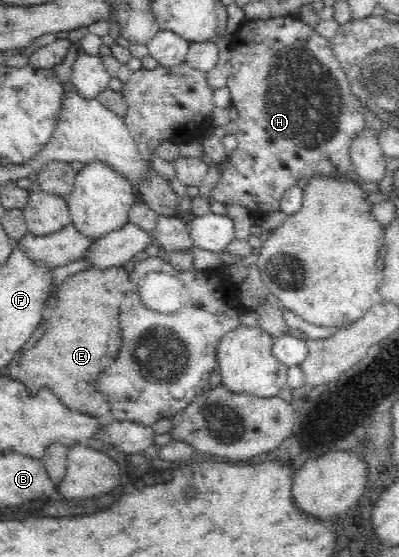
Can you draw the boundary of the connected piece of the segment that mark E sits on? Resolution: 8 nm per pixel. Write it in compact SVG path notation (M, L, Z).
M123 266L111 267L107 270L96 270L96 268L93 267L85 270L84 272L70 275L62 282L57 294L59 300L57 300L56 306L50 310L46 316L46 323L44 324L45 334L43 334L43 338L38 340L38 342L29 350L27 350L20 358L17 375L21 377L22 383L26 386L29 392L34 393L41 387L49 387L49 389L55 393L55 396L59 398L59 401L71 410L94 416L101 423L107 423L109 420L112 421L114 419L111 409L107 405L107 399L103 397L103 394L100 394L95 390L95 382L93 382L93 380L97 378L97 374L99 374L99 372L101 372L105 366L109 366L109 362L113 362L113 360L115 360L115 356L117 356L117 352L119 352L119 348L121 348L121 338L123 338L123 332L121 332L121 322L119 322L119 314L121 314L121 302L123 302L126 296L129 296L129 300L131 300L131 294L133 294L133 290L136 290L137 288L136 284L138 284L138 279L134 277L130 280L129 272L126 272Z

